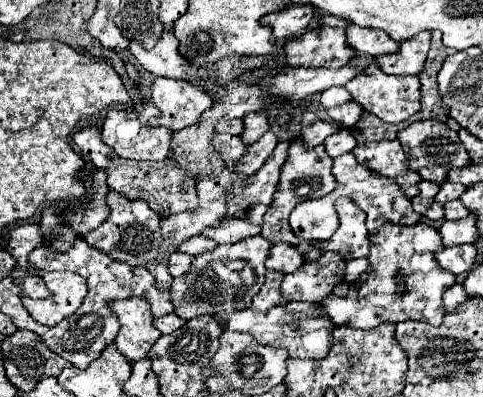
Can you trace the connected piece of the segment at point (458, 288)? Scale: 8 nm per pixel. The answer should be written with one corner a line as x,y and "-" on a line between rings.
455,285
455,287
451,287
447,293
445,293
445,309
447,311
451,311
457,303
463,303
467,299
467,293
465,293
465,289
463,289
463,285

